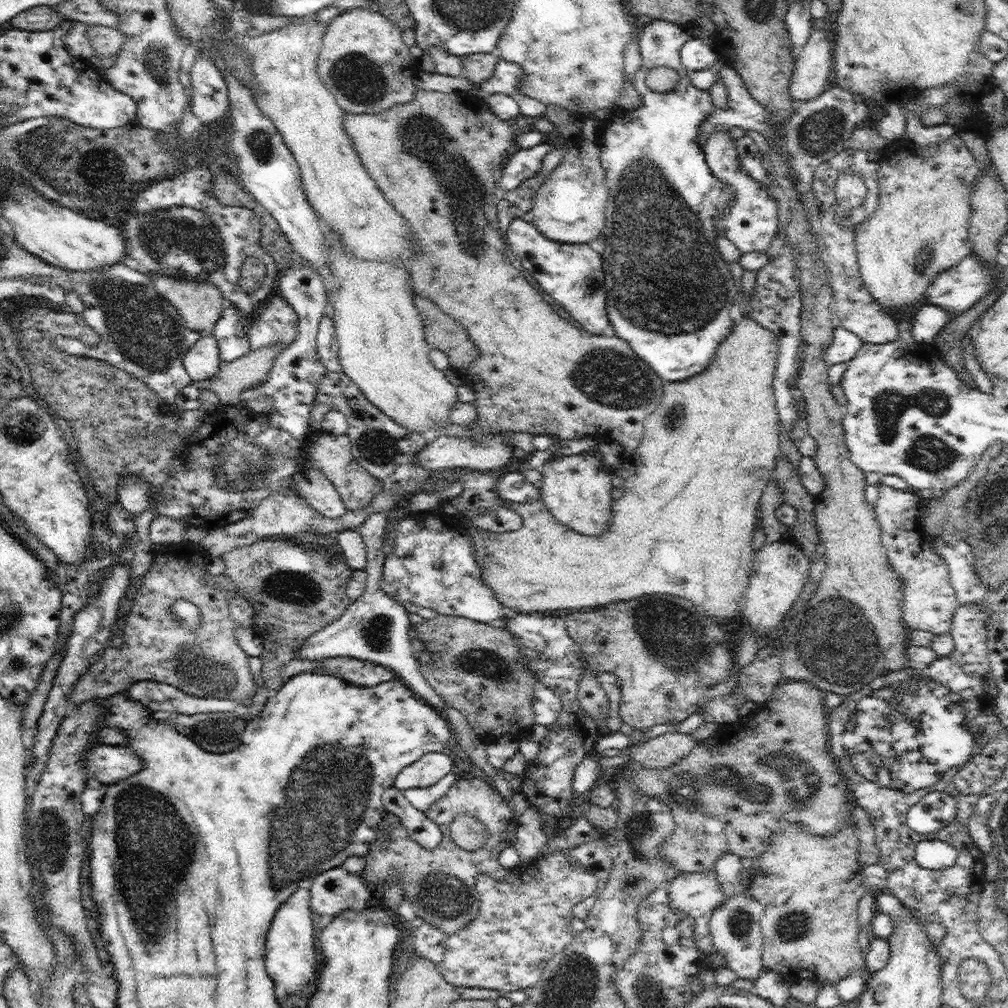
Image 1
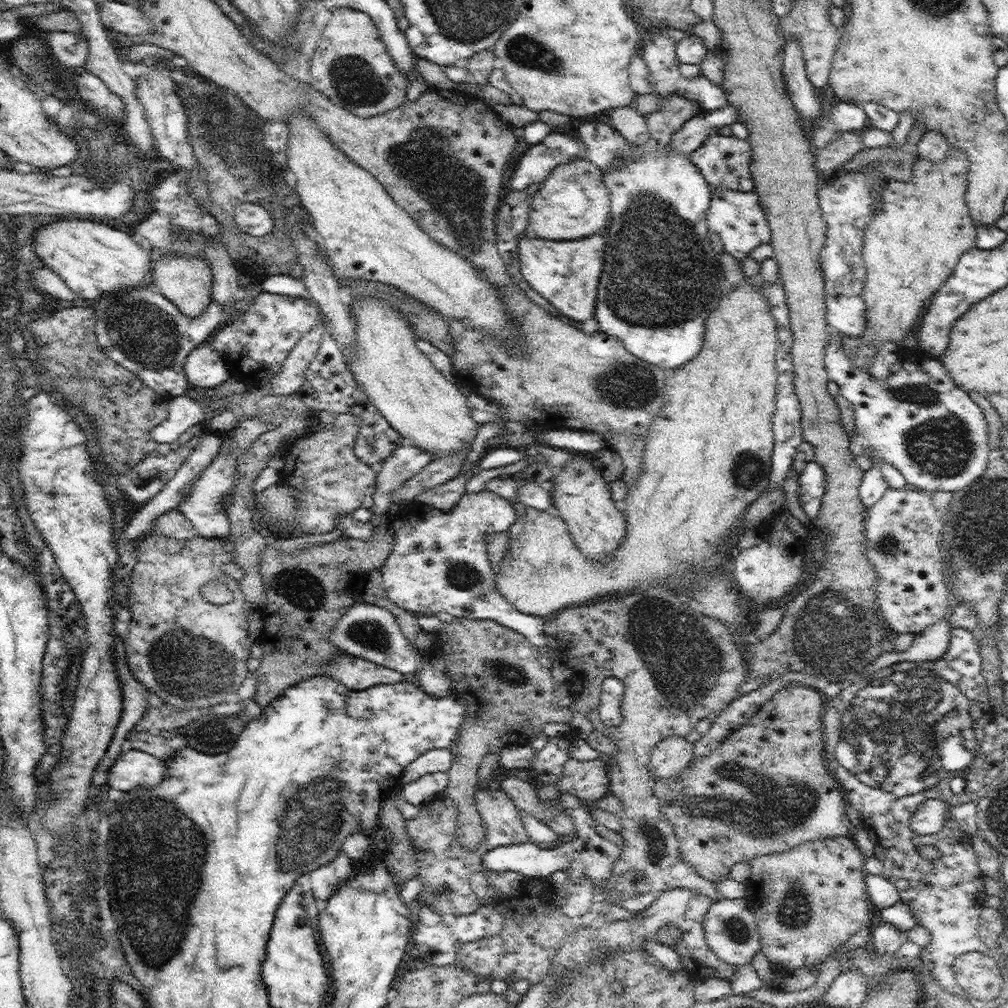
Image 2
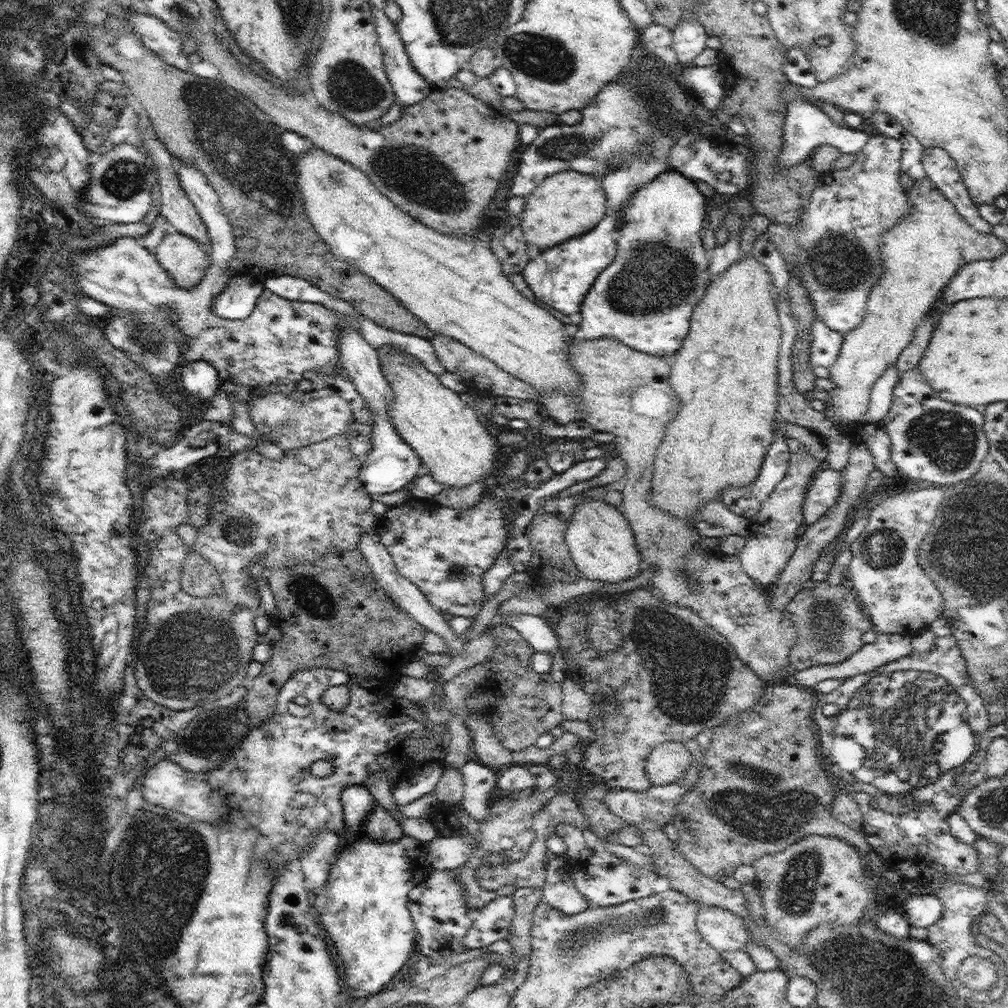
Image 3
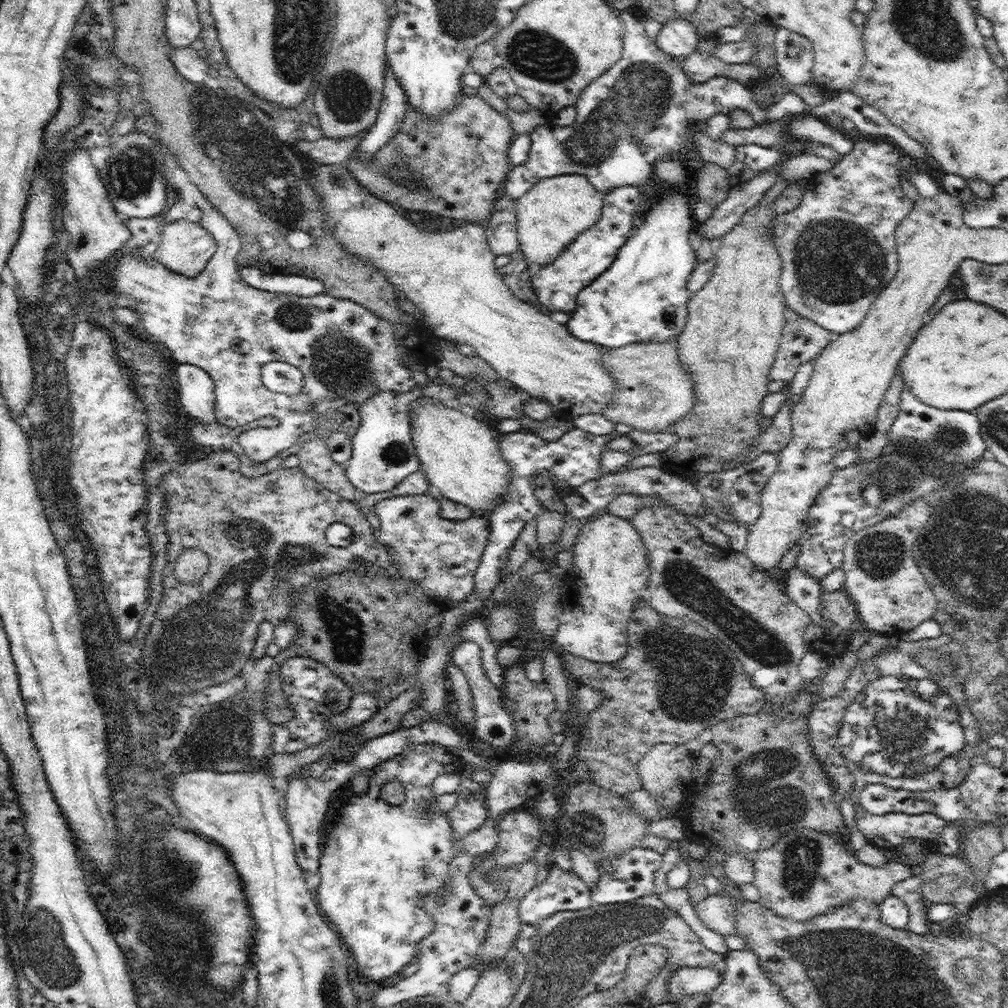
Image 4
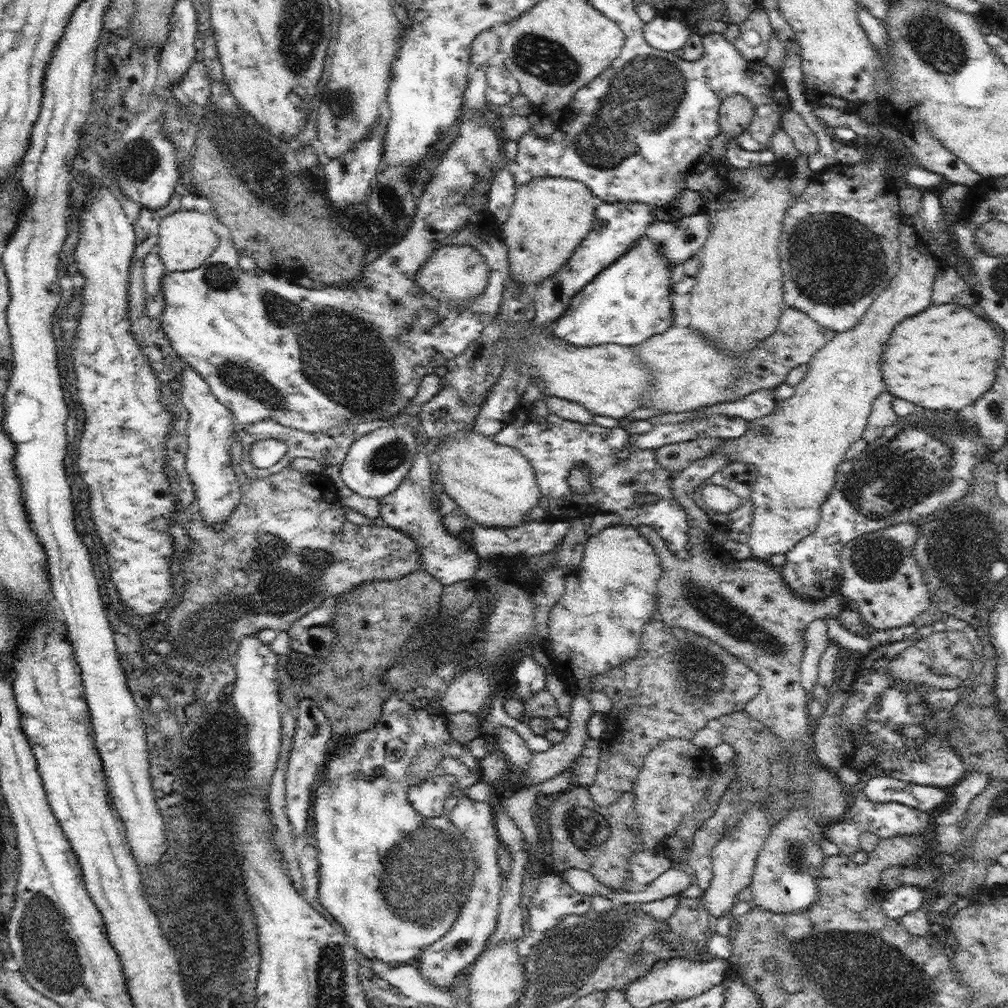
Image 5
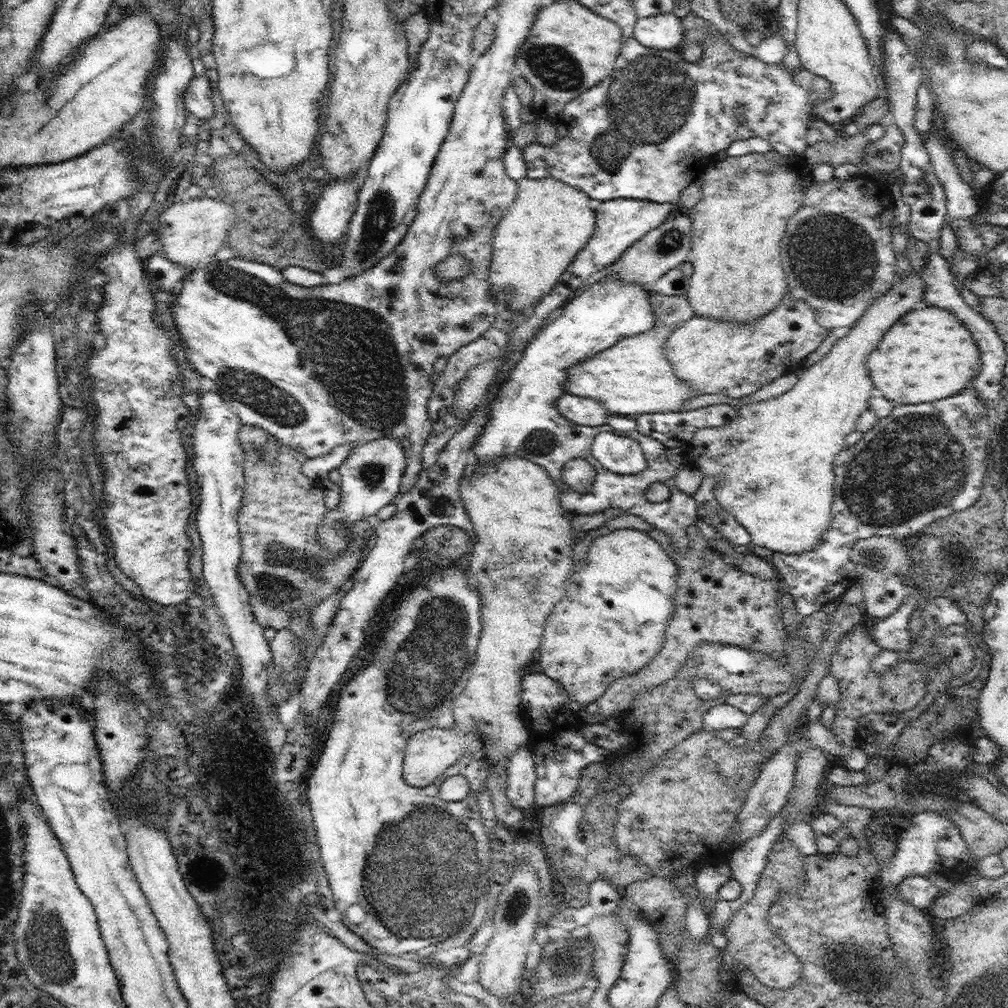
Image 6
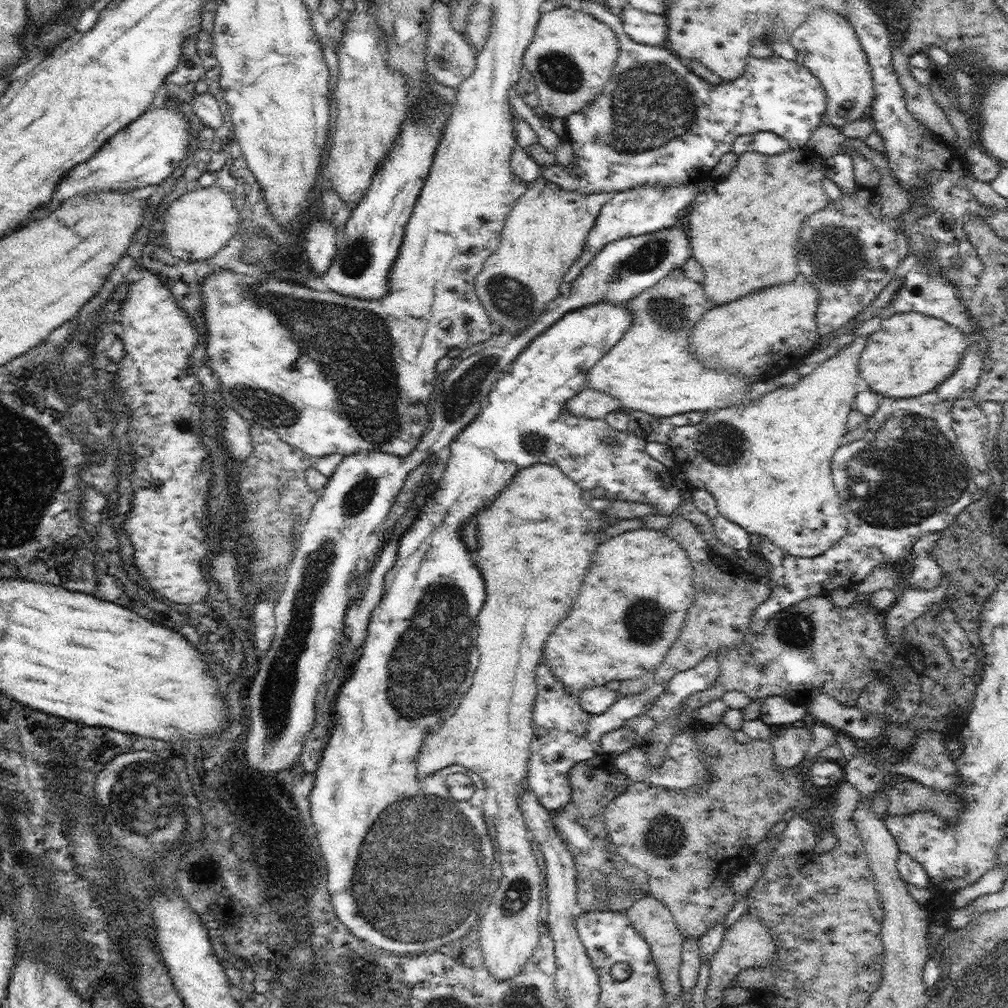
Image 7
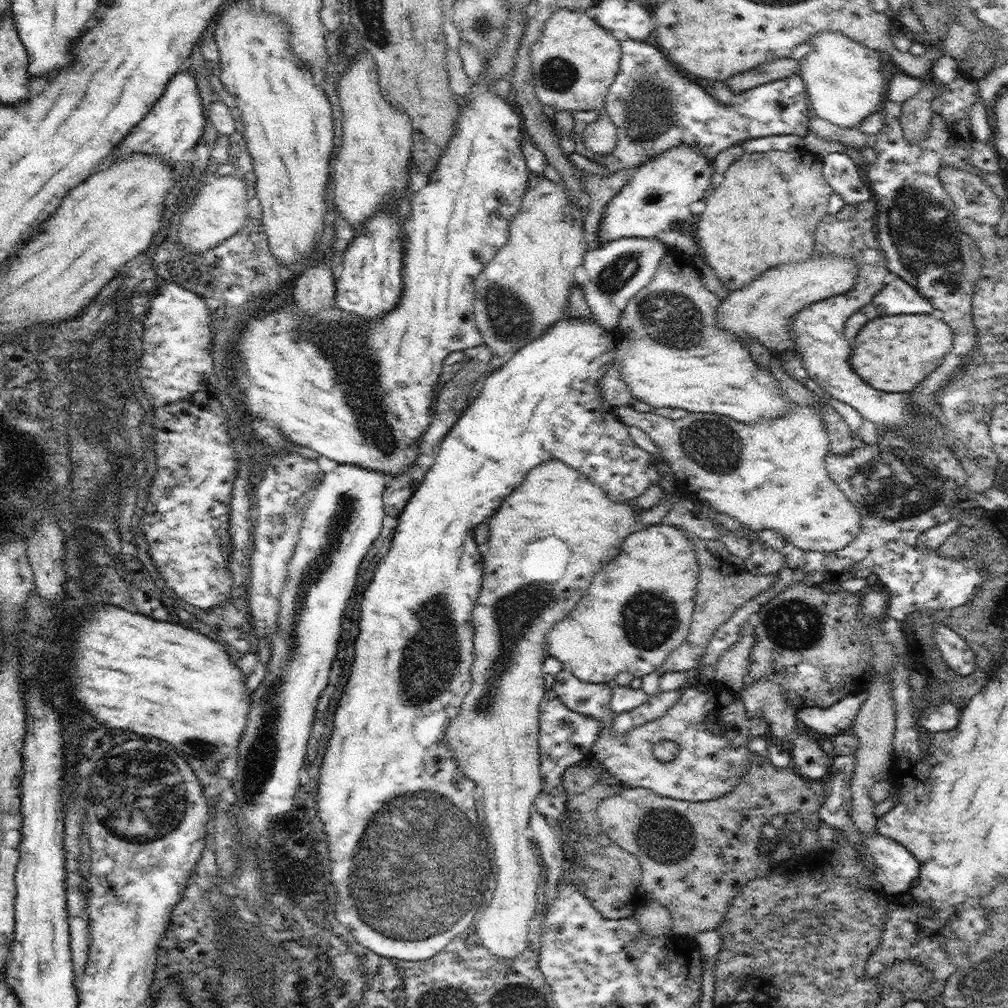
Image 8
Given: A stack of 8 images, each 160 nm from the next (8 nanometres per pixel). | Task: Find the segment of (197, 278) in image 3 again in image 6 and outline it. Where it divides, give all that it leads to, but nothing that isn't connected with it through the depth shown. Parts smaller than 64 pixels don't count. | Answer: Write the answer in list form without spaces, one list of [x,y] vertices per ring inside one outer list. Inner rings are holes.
[[[186,197],[178,203],[172,203],[160,217],[161,253],[168,260],[181,264],[185,270],[193,270],[217,257],[217,252],[226,241],[231,226],[234,226],[235,208],[218,197]]]

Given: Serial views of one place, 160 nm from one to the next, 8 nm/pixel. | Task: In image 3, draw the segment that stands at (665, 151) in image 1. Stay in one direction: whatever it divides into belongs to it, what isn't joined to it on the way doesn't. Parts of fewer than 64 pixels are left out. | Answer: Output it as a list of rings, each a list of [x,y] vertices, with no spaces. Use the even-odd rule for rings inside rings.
[[[718,62],[705,67],[687,65],[681,79],[692,91],[696,91],[708,110],[714,111],[721,106],[725,97],[726,74]],[[676,169],[659,173],[658,176],[655,176],[650,182],[647,182],[641,189],[636,190],[621,212],[622,228],[620,228],[620,232],[616,234],[618,238],[615,240],[616,244],[618,244],[616,258],[600,273],[600,276],[596,278],[596,282],[594,282],[594,286],[592,286],[592,290],[588,292],[588,296],[585,296],[580,310],[582,322],[578,325],[579,329],[574,339],[583,341],[614,337],[634,350],[667,359],[672,358],[673,354],[680,350],[684,339],[689,333],[692,310],[694,310],[696,304],[703,300],[704,295],[706,295],[706,288],[712,281],[709,277],[710,253],[704,249],[704,244],[702,243],[702,235],[707,226],[708,218],[707,201],[708,199],[700,192],[694,178],[685,177]]]

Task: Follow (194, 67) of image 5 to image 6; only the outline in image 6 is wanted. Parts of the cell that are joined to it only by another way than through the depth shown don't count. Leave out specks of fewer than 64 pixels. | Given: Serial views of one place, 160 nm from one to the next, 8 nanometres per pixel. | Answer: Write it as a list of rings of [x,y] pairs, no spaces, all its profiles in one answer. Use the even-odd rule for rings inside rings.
[[[206,75],[195,76],[190,80],[183,94],[183,101],[188,113],[200,120],[208,120],[214,115],[215,106],[212,103],[211,83]]]

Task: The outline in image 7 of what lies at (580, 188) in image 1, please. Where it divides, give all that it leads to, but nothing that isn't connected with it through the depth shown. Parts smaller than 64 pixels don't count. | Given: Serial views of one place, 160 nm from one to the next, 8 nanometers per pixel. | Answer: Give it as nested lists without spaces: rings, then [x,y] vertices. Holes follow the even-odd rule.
[[[541,176],[527,183],[526,192],[515,202],[506,217],[498,248],[486,259],[474,283],[480,304],[491,321],[500,326],[499,331],[510,332],[513,336],[520,334],[533,325],[545,311],[546,305],[564,290],[562,278],[582,254],[596,219],[588,212],[586,195],[580,191],[564,190]]]

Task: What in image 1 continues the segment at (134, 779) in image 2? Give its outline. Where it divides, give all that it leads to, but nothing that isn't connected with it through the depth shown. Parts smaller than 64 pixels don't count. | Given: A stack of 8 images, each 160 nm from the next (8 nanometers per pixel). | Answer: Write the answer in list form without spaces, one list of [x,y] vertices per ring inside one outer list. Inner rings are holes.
[[[124,744],[92,745],[83,754],[83,758],[85,758],[83,765],[86,767],[88,777],[92,776],[105,785],[131,777],[144,768],[143,760]]]

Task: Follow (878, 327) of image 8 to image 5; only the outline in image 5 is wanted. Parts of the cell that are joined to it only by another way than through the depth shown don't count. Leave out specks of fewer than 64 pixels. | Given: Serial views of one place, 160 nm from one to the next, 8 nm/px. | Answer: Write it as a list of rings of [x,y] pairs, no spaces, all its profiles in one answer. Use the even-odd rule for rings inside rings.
[[[960,304],[930,306],[896,326],[880,359],[885,385],[894,398],[910,401],[933,411],[948,409],[958,412],[969,409],[994,384],[996,366],[1004,360],[1004,342],[1000,334],[970,308],[972,307]]]

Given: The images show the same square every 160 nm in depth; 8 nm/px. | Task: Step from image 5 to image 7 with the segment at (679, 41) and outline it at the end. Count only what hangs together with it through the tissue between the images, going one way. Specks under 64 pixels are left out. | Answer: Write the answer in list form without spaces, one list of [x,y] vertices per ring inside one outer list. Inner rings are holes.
[[[628,6],[620,12],[625,34],[636,43],[649,46],[663,46],[666,42],[668,24],[664,15]]]

